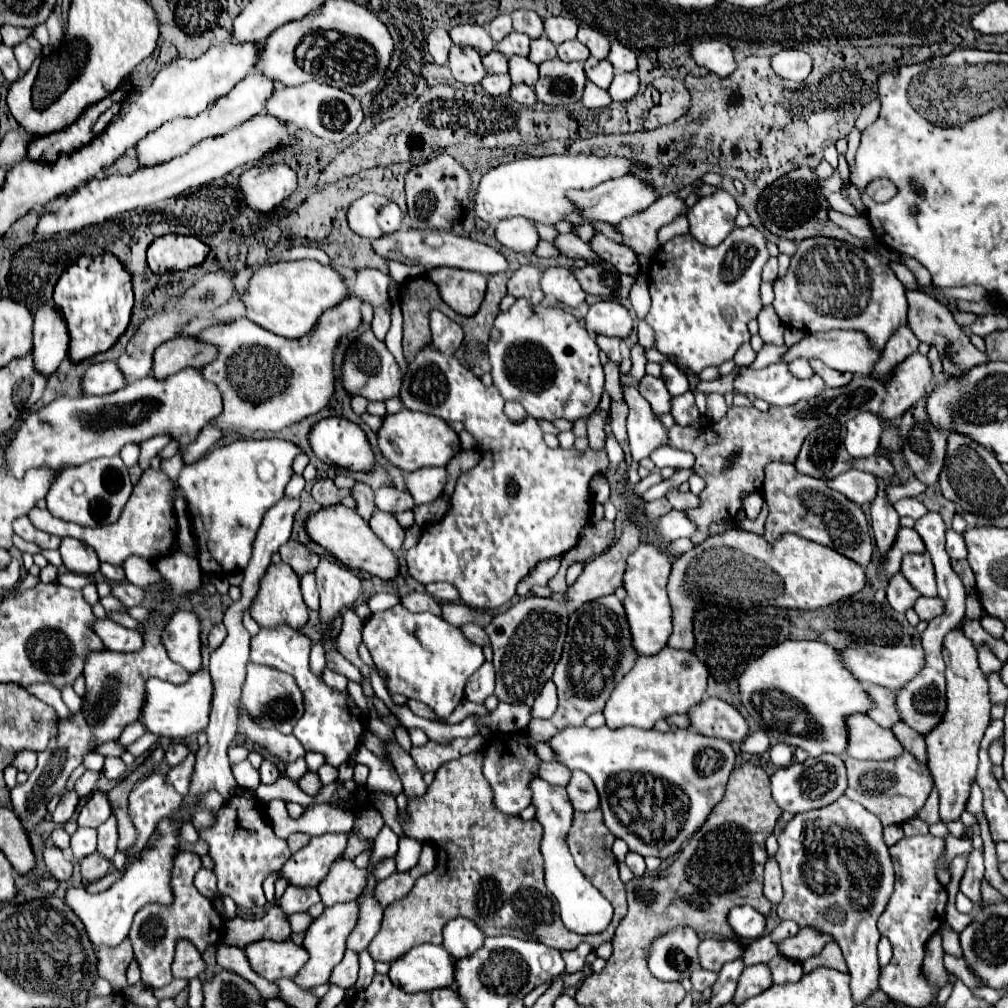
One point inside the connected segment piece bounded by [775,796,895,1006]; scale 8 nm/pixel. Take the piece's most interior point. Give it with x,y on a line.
837,876

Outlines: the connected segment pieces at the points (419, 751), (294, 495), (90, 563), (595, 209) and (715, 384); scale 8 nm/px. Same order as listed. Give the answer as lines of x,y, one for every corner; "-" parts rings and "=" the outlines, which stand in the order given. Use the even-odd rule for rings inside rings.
473,736
473,738
455,738
447,744
439,744
429,740
425,746
421,748
411,748
411,758
415,760
417,768
425,774
425,772
435,772
443,762
463,756
467,752
475,752
479,746
483,744
481,736
=
295,474
295,476
289,480
287,488
285,488
285,498
289,498
289,500
297,500
299,494
301,494
301,490
303,490
303,486
305,486
303,476
297,476
297,474
=
63,538
59,552
69,572
85,574
85,576
93,576
99,572
101,562
97,560
97,554
93,552
93,548
89,548
87,544
81,544
79,540
73,540
73,538
=
623,176
617,180
607,180
599,186
595,186
593,190
587,192
569,192
569,198
583,208
583,216
589,220
601,220
601,222
611,222
611,224
619,224
623,218
635,216
637,212
643,212
645,208
649,208
649,204
653,204
653,200
657,200
657,192
653,192
653,186
647,180
641,180
639,176
=
735,366
731,374
721,376
719,380
713,380
713,382
701,382
701,384
699,384
699,392
705,392
705,394
711,394
711,392
717,392
717,394
733,392
733,380
737,378
737,372
739,372
739,366

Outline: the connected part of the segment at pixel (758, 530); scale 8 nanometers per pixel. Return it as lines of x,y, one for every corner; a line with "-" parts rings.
763,501
763,507
761,514
758,516
758,518
754,521
743,521
743,522
738,522
737,525
741,530
747,531
747,532
752,532
758,535
762,535
764,533
764,528
765,528
765,521
768,516
768,506
765,501

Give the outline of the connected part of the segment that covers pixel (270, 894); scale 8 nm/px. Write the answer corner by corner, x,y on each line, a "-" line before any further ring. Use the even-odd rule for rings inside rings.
279,871
271,873
263,883
263,889
268,902
273,902
275,899
275,883
280,879

